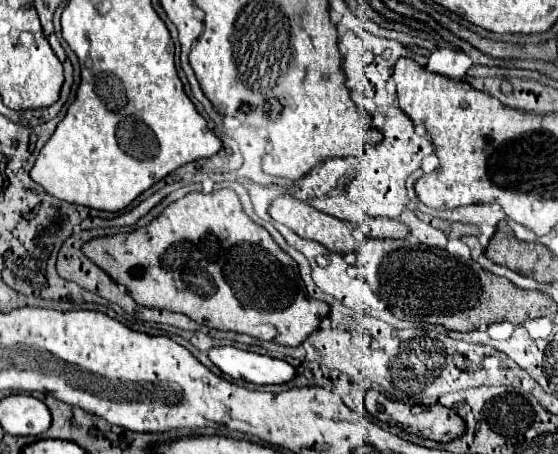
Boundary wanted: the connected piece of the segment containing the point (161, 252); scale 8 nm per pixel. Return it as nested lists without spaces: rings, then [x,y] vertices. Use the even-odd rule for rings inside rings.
[[[221,188],[211,194],[191,192],[169,204],[151,224],[125,234],[93,238],[85,242],[81,250],[91,262],[111,274],[115,282],[123,284],[137,304],[181,312],[217,330],[233,330],[281,346],[299,346],[329,314],[329,304],[313,300],[307,294],[293,258],[275,244],[263,226],[243,212],[239,196],[231,188]]]

